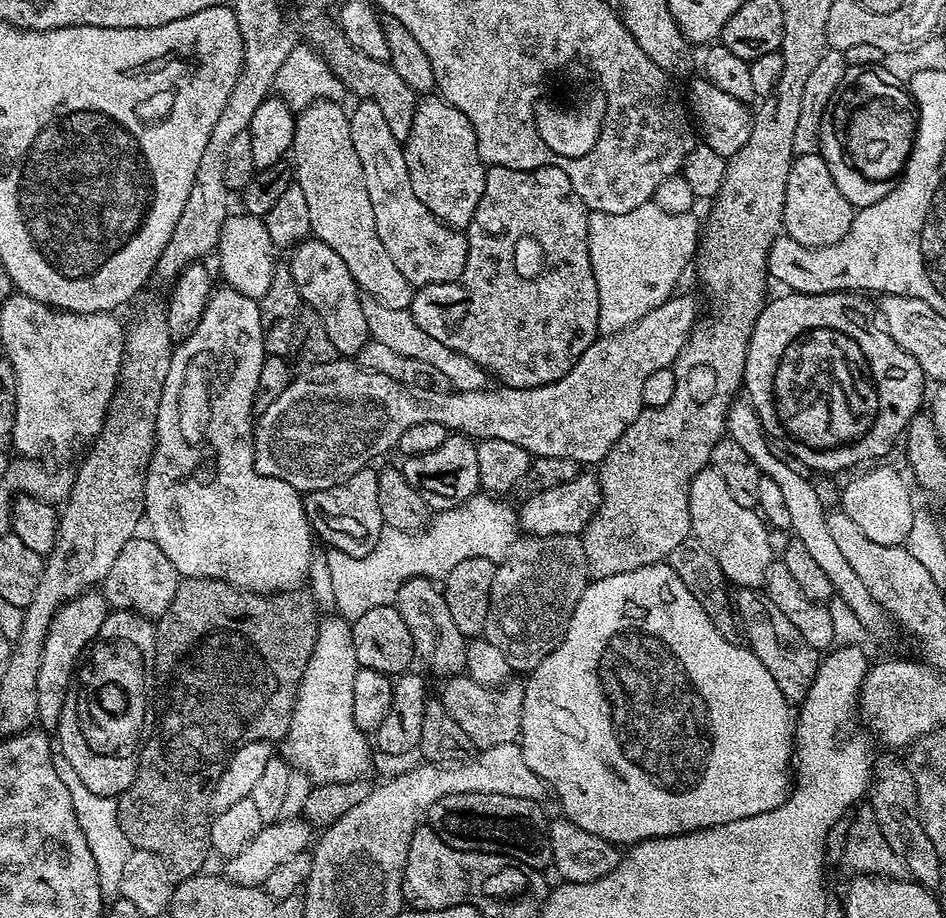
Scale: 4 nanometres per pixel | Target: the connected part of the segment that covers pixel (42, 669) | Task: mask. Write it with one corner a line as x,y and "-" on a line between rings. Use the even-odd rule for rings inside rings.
91,590
66,601
53,614
53,621
50,622
46,634
46,642
42,646
42,658
38,666
36,683
38,694
36,719
41,729
52,730
59,724
62,706
68,697
68,689
72,687
74,673
82,657
87,653
89,644
98,634
98,630
102,630
102,622
106,622
109,611
110,605
103,591

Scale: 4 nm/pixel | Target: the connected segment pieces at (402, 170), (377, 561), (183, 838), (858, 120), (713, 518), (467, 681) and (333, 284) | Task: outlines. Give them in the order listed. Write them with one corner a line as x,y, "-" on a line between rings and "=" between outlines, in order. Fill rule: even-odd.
360,100
357,105
356,109
351,109
348,118
350,122
350,138
354,138
354,150
358,150
358,162
362,162
362,174
366,178
366,194
370,194
370,206
374,206
374,226
378,230
378,238
382,238
382,246
386,246
386,254
390,254
394,266
398,266
398,271
404,275
406,282
412,284
413,289
424,288
428,284
441,284
442,282
457,280
466,266
466,258
468,257
467,235
463,231
449,228
448,225
443,224
438,217
430,214
430,210
426,210
426,206
422,206
422,202
418,202
418,198
410,186
410,174
406,170
403,143
398,138
394,138
394,130
390,130
390,122
386,122
386,114
382,114
382,110
378,110
378,106
374,106
374,102
369,100
=
477,494
468,500
461,500
455,506
435,513
436,521
429,523
423,530
413,534
411,531
385,527
378,538
374,550
365,556
351,556
335,550
327,553
331,575
331,585
334,588
335,611
343,619
351,622
362,618
366,610
374,610
378,606
392,604
399,588
408,579
415,576
443,578
447,576
458,562
466,562
466,558
490,558
497,562
503,560
510,546
521,535
522,529
518,523
518,512
515,507
507,504
507,499
497,498
492,494
=
210,578
181,579
178,590
174,594
174,602
165,610
163,616
155,623
155,660
156,660
156,699
158,698
158,710
156,716
158,722
154,734
141,747
138,754
134,782
116,800
116,815
114,817
119,831
126,834
129,845
133,849
141,848
150,854
157,856
164,863
164,871
169,877
177,881
185,880
197,875
200,868
207,862
212,852
210,842
210,826
212,825
212,796
213,786
224,772
230,757
244,745
250,742
267,740
269,743
283,741
290,730
292,711
296,708
296,690
299,688
306,666
310,662
310,654
316,645
316,630
318,627
318,611
315,602
308,594
276,594
271,598
265,598
260,594
241,595
232,585
221,580
=
884,66
849,67
830,105
830,132
832,128
836,135
836,144
840,147
840,156
829,155
827,162
838,190
842,190
846,202
850,202
856,210
874,206
874,202
882,202
882,198
890,194
893,185
889,182
895,181
904,171
904,165
908,163
908,156
912,152
912,143
916,141
918,109
912,93
906,87
905,81
903,84
894,73
887,72
886,69
=
711,466
703,468
690,482
688,509
692,523
691,535
697,544
701,544
716,559
724,579
736,588
760,588
767,578
769,566
774,563
774,556
772,556
772,540
768,537
770,528
759,511
756,508
738,506
738,502
730,498
730,490
726,487
722,474
718,474
718,470
714,470
=
466,674
454,676
443,681
444,693
439,693
439,700
449,711
451,718
462,726
463,733
470,738
473,749
483,750
490,746
502,746
513,743
520,734
520,715
524,701
523,683
516,678
498,688
487,688
474,682
=
315,238
304,239
291,249
290,254
292,260
287,261
287,266
294,278
294,286
298,286
301,301
322,318
337,353
344,358
354,358
370,337
362,293
350,270
346,270
346,262
342,262
326,242

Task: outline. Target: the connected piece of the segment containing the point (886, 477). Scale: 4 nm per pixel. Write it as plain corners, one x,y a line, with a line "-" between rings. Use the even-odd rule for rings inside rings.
877,465
876,469
854,477
840,492
840,508
871,541
879,545
903,545
910,534
916,506
901,474
890,466

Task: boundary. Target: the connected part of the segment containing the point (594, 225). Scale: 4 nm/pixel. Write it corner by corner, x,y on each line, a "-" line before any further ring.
647,203
626,214
588,213
588,253
594,270
594,282
598,282
598,326
600,336
609,336
618,330
626,330
642,314
650,314
662,306
677,291
676,283
684,271
689,271
702,235
701,221
696,221
695,211
686,214
666,214
657,204

